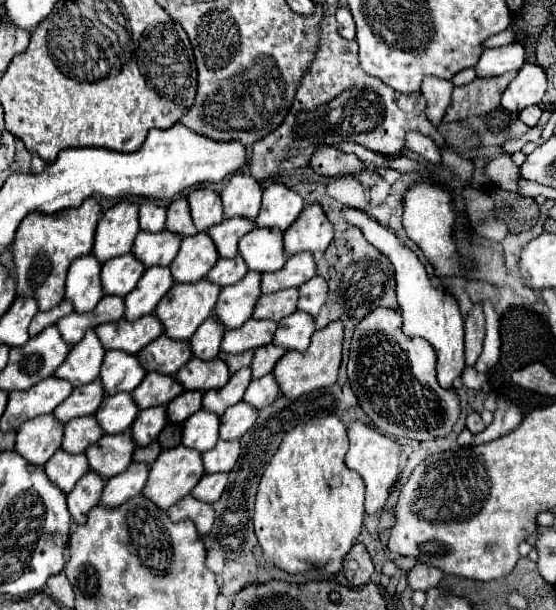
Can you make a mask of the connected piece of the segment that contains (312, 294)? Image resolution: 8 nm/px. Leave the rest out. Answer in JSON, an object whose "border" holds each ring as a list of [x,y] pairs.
{"border":[[[312,277],[300,287],[300,297],[298,297],[298,311],[304,311],[312,317],[318,315],[322,303],[326,301],[328,295],[328,285],[322,277]]]}

